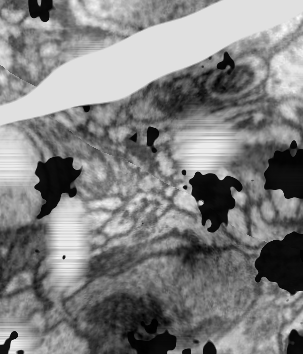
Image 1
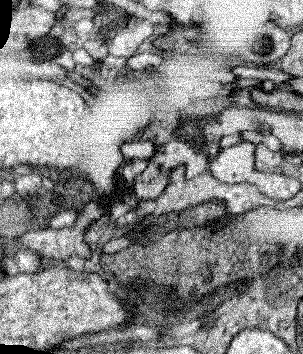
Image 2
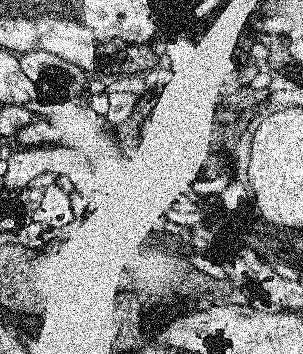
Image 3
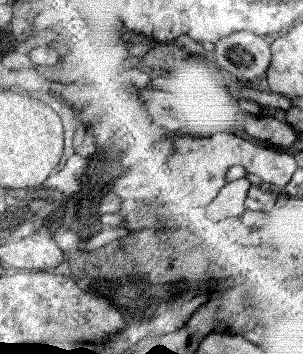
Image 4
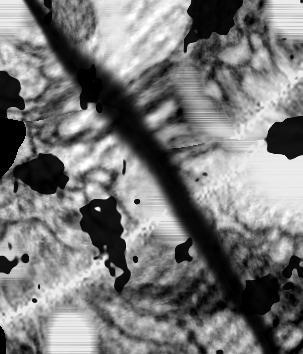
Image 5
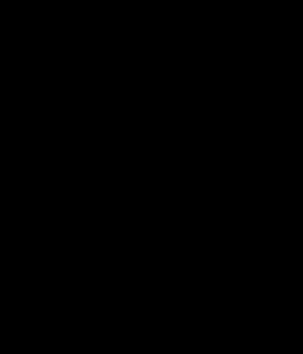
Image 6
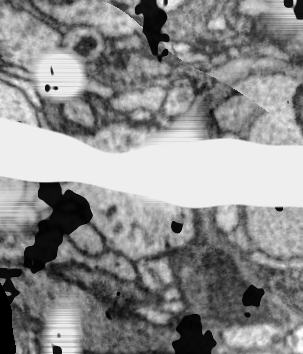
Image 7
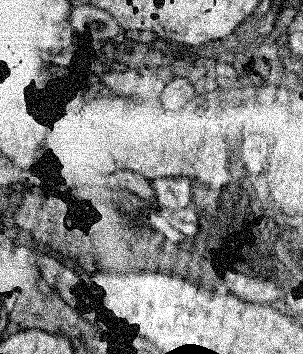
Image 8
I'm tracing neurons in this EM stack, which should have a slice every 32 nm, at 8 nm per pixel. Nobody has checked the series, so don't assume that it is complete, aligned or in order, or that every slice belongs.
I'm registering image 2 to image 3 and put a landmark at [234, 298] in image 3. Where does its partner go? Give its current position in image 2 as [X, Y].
[97, 266]

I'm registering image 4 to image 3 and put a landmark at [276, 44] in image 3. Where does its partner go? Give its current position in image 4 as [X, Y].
[22, 11]

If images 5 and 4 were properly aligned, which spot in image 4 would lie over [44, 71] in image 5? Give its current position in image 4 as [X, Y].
[270, 60]

